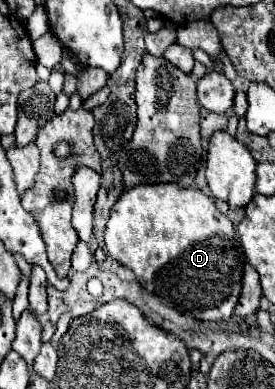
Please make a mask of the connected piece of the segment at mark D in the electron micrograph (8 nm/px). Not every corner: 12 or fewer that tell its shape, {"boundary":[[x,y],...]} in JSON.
{"boundary":[[127,188],[111,258],[181,314],[229,320],[245,254],[213,198]]}

